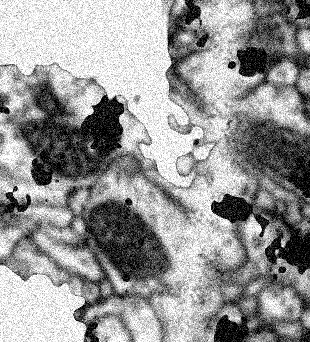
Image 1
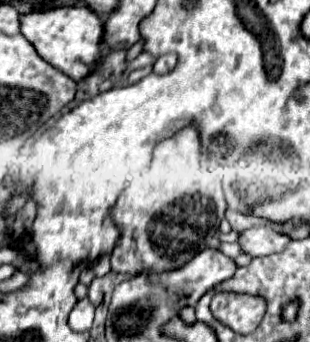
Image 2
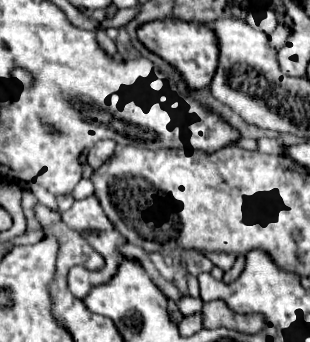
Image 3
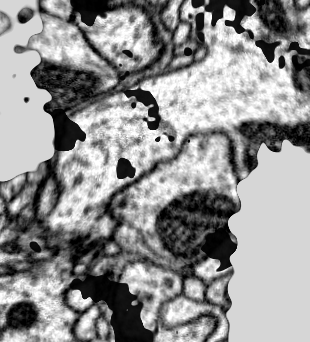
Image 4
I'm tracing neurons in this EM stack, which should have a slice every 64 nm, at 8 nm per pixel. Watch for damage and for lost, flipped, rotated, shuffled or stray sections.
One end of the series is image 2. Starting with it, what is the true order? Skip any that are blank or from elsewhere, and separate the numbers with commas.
2, 4, 1, 3

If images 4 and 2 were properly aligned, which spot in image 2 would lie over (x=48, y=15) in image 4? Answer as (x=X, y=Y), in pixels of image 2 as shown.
(x=6, y=37)

